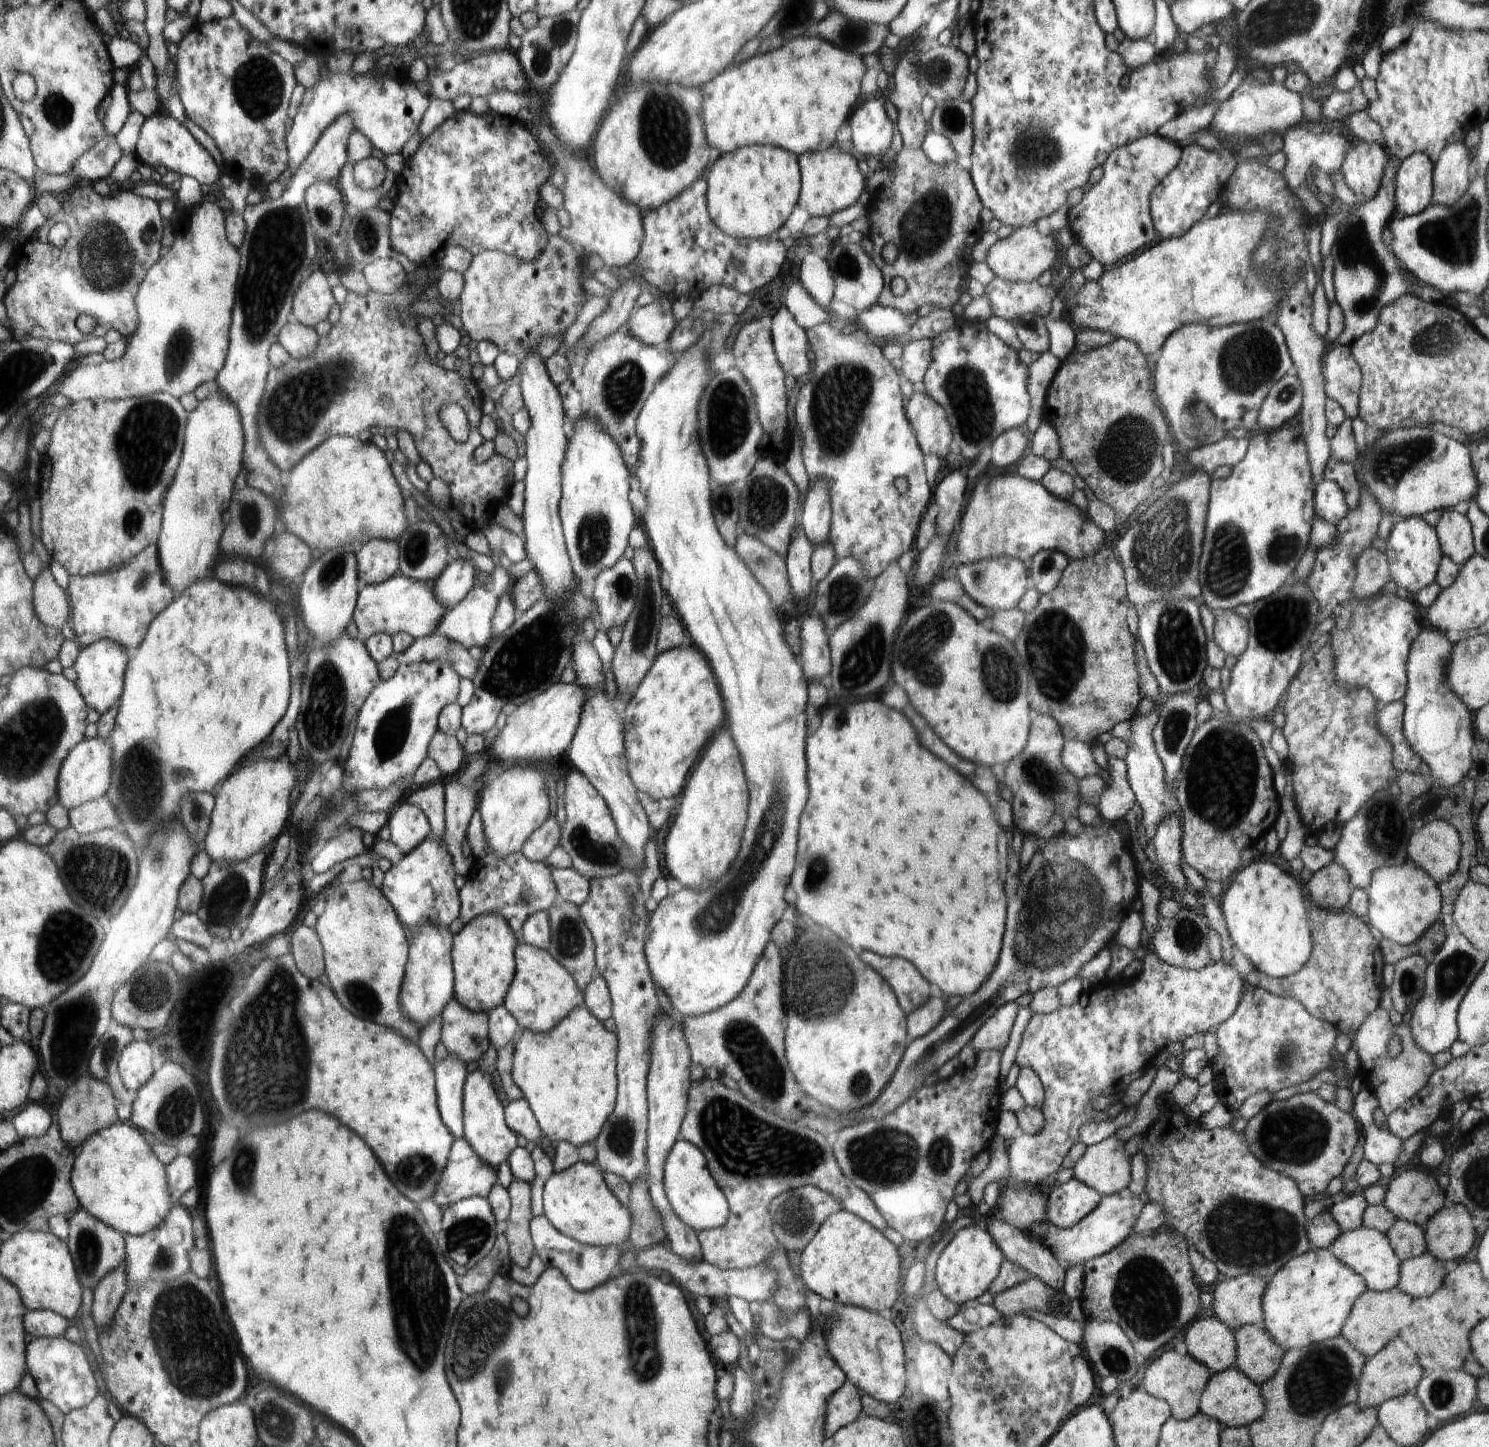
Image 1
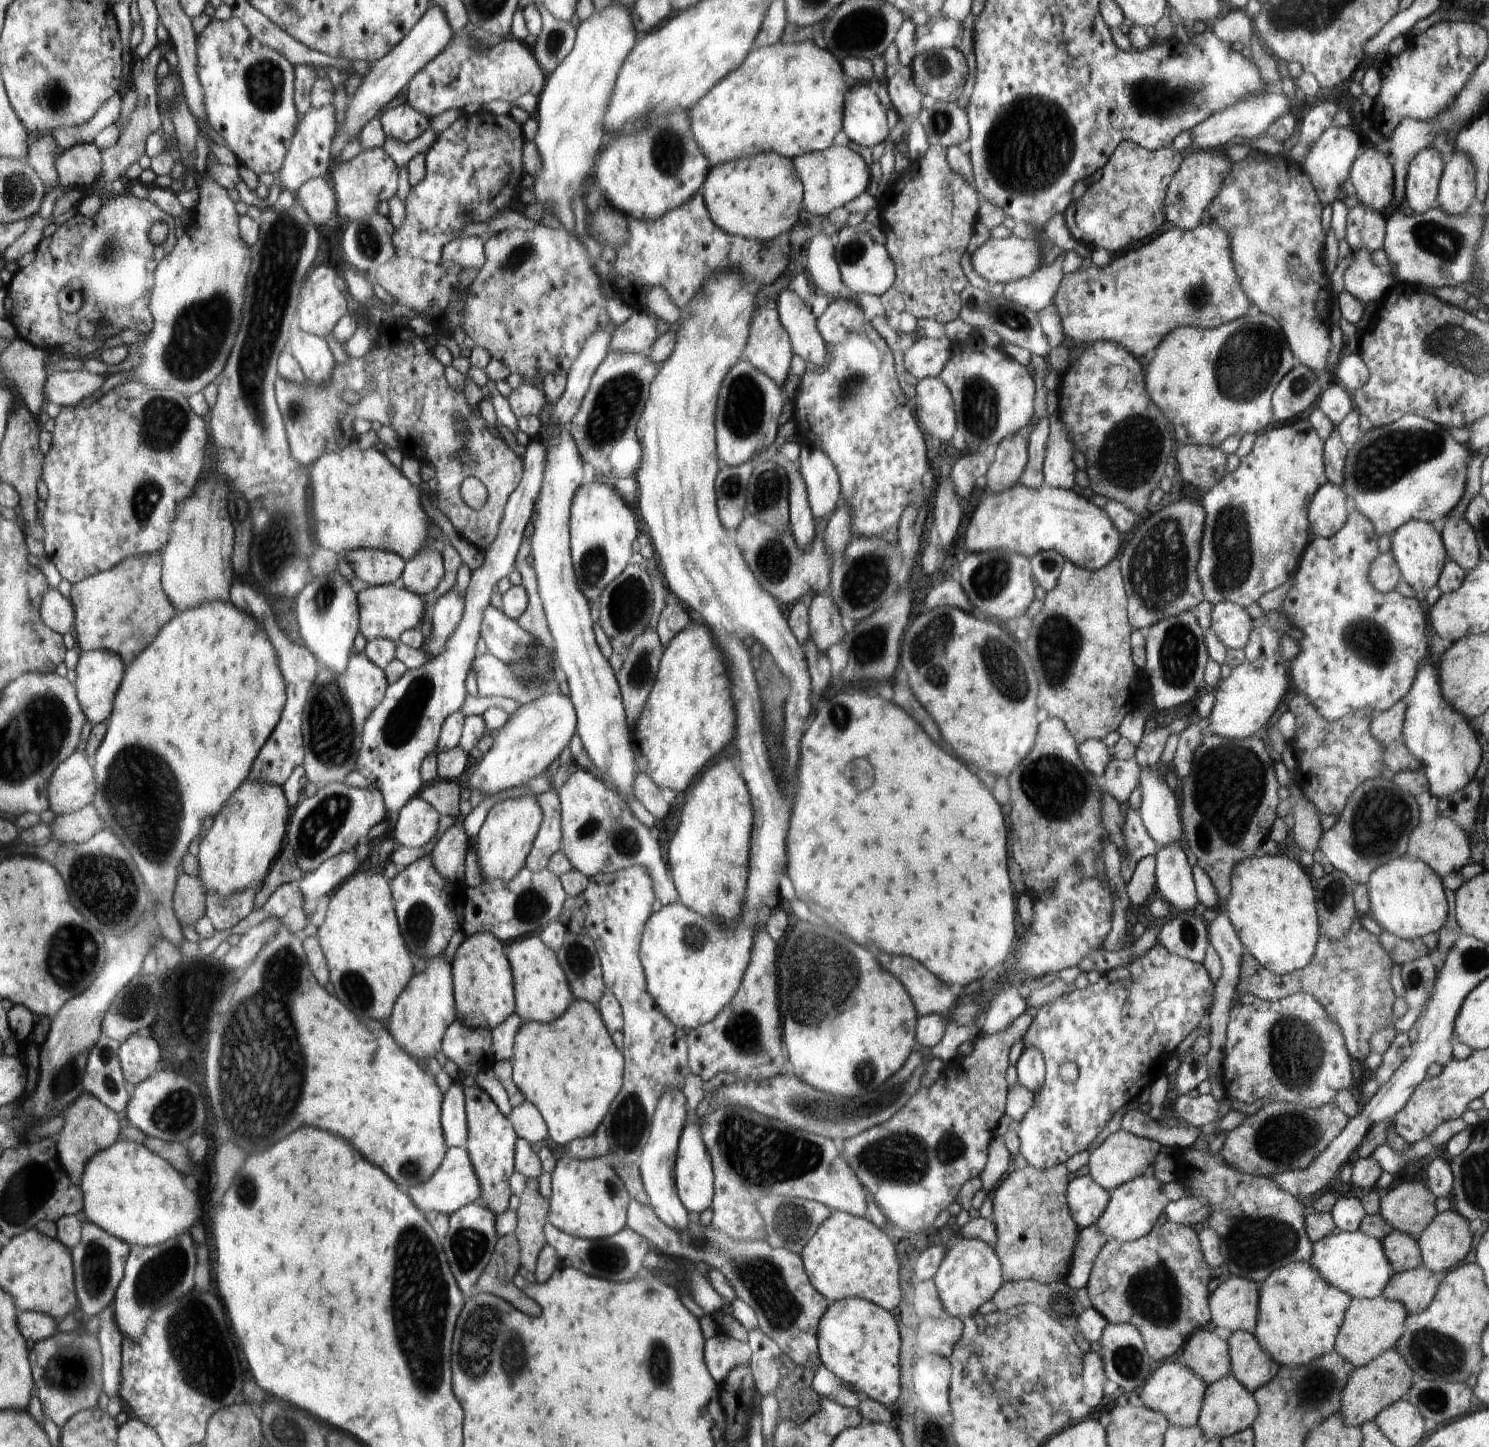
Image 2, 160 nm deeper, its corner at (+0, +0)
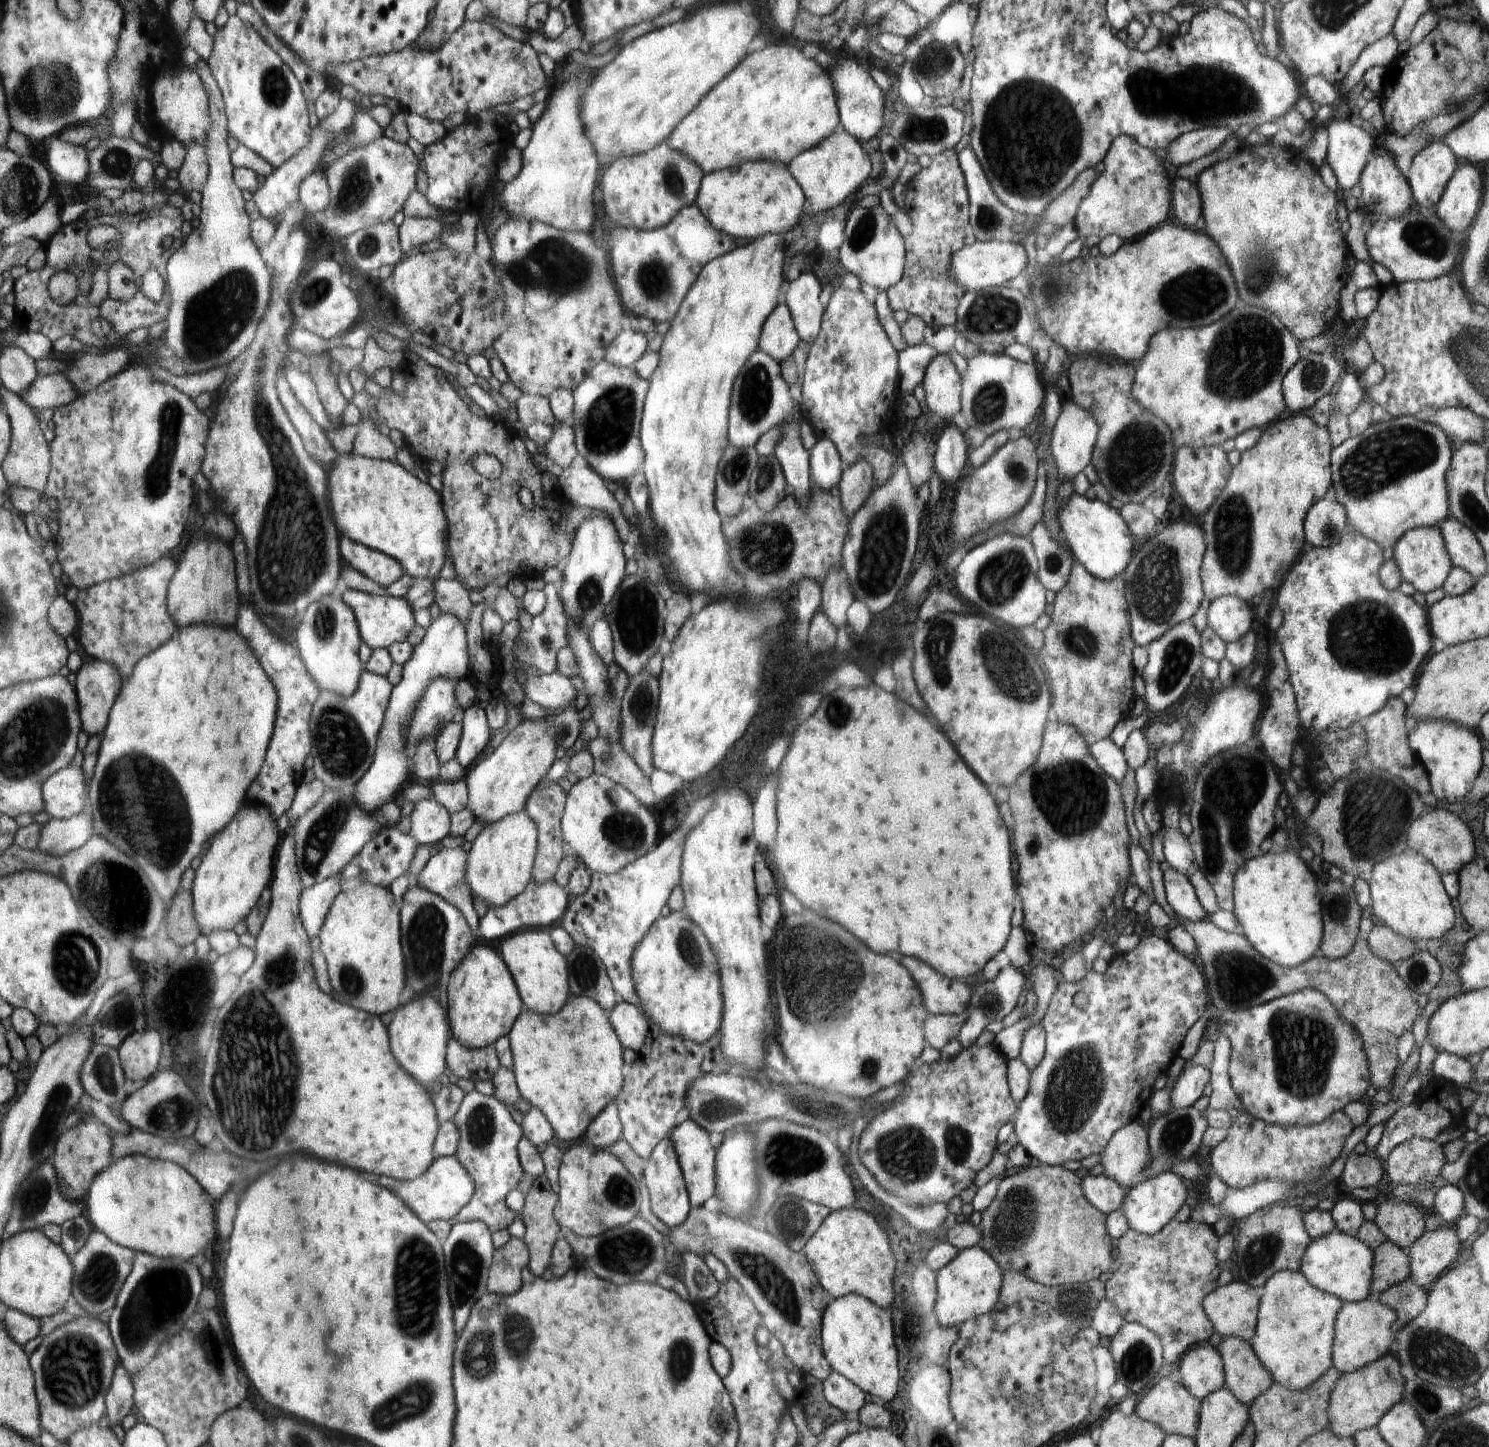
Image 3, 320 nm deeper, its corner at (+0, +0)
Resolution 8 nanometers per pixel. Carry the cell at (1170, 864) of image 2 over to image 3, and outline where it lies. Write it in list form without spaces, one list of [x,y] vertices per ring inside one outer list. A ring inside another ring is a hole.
[[[1168,865],[1163,868],[1163,876],[1166,899],[1176,916],[1186,921],[1202,921],[1208,917],[1196,897],[1188,876]]]

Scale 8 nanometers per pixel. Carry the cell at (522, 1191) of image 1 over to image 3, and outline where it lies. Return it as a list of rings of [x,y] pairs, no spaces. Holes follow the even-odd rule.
[[[543,1174],[534,1178],[530,1190],[525,1195],[526,1202],[520,1218],[525,1225],[525,1236],[523,1242],[529,1251],[528,1269],[534,1276],[542,1277],[551,1262],[552,1246],[558,1241],[562,1228],[554,1216],[555,1207],[559,1203],[559,1196],[556,1188],[552,1187],[550,1180]]]

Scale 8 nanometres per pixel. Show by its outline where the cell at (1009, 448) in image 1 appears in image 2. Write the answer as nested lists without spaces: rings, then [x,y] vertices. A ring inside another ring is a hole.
[[[1009,434],[997,445],[998,448],[995,453],[995,459],[984,476],[988,478],[988,484],[986,484],[986,486],[988,486],[994,493],[1001,493],[1010,490],[1014,485],[1019,483],[1020,475],[1026,468],[1029,456],[1027,453],[1027,442],[1018,434]]]

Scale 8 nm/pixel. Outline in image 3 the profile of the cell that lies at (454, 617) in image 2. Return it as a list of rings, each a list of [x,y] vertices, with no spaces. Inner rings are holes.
[[[440,613],[437,620],[425,629],[423,639],[414,647],[411,659],[403,666],[402,678],[394,687],[390,704],[387,706],[386,720],[383,722],[382,732],[379,733],[378,751],[375,753],[374,762],[355,785],[353,799],[365,813],[376,812],[380,806],[392,800],[410,774],[410,756],[406,752],[406,738],[409,738],[413,715],[429,688],[429,683],[439,678],[458,683],[460,680],[468,679],[468,676],[465,626],[449,613]]]

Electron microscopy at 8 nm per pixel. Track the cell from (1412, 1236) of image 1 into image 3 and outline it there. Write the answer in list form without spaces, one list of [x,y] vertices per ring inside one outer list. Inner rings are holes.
[[[1392,1241],[1380,1244],[1373,1252],[1373,1275],[1370,1297],[1404,1282],[1411,1276],[1411,1258],[1407,1249],[1396,1246]]]

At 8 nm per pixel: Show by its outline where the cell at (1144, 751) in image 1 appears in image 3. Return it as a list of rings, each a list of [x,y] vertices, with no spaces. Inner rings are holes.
[[[1160,828],[1165,834],[1163,842],[1163,862],[1178,872],[1189,876],[1194,868],[1194,853],[1190,841],[1178,829]]]

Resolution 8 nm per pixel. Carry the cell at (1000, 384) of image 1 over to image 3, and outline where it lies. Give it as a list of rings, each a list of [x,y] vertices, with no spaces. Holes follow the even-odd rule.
[[[986,354],[967,360],[968,370],[961,375],[961,410],[968,426],[991,434],[1012,427],[1028,426],[1043,405],[1046,385],[1040,383],[1034,363],[1023,363],[1002,354]]]

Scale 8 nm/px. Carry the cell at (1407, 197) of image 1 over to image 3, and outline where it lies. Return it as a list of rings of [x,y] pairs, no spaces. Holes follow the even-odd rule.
[[[1442,141],[1428,143],[1412,159],[1408,176],[1415,207],[1435,207],[1459,164],[1455,154]]]

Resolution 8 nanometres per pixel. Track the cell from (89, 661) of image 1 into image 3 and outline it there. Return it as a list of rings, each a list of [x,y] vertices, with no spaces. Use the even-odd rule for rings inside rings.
[[[98,659],[82,663],[76,675],[84,732],[90,738],[102,734],[106,728],[109,712],[120,694],[122,680],[112,664]]]

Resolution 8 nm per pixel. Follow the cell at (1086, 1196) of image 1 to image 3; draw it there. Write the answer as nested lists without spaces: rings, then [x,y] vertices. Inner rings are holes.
[[[1082,1173],[1081,1187],[1089,1204],[1105,1215],[1123,1206],[1126,1189],[1104,1173],[1097,1176]]]

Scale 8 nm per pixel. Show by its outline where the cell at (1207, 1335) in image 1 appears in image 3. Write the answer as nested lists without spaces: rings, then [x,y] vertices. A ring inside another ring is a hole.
[[[1207,1344],[1188,1349],[1178,1362],[1180,1382],[1201,1401],[1215,1390],[1224,1388],[1223,1362],[1216,1348]]]

